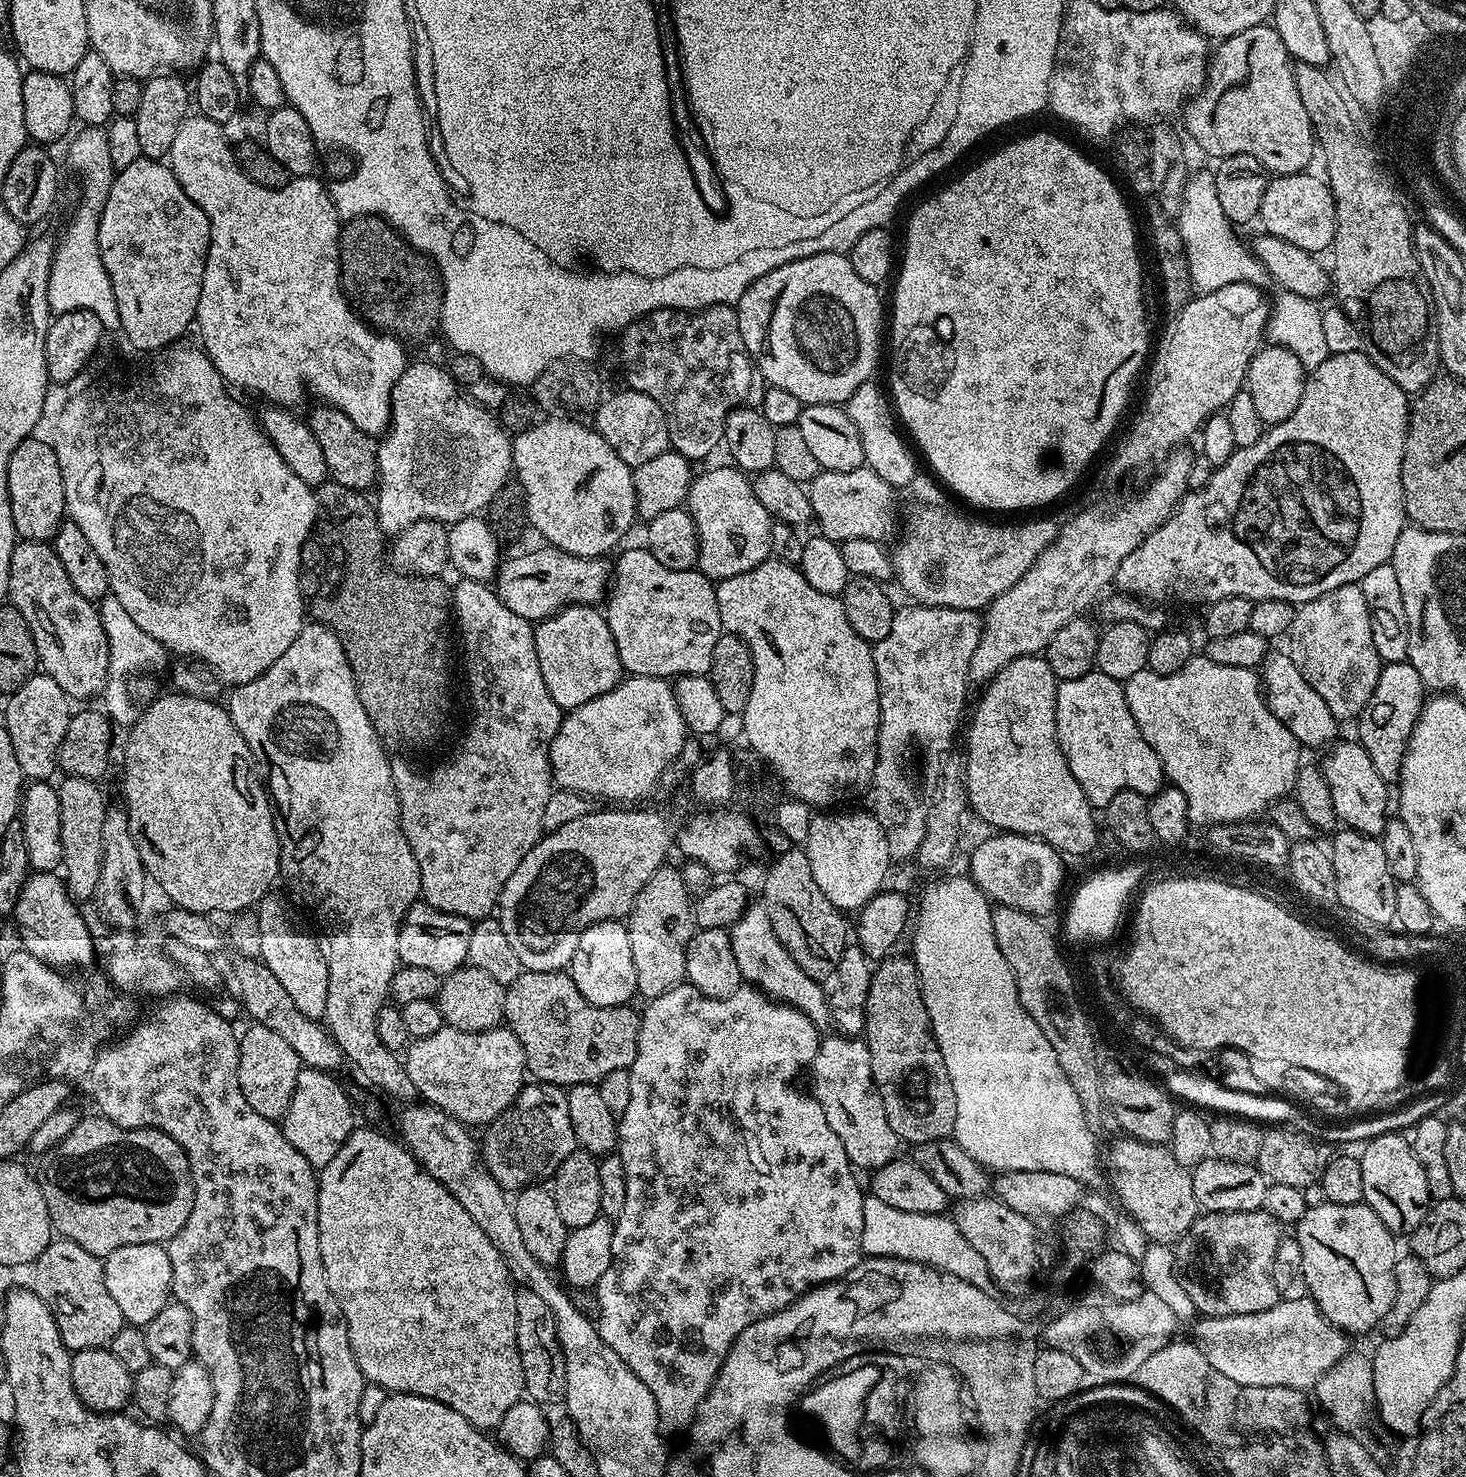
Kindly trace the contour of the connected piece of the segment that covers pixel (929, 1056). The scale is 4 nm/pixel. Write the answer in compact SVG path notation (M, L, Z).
M889 954L875 965L869 982L869 994L866 998L863 1014L865 1024L863 1035L870 1050L870 1066L874 1082L882 1102L886 1106L886 1118L890 1118L890 1130L905 1145L915 1146L946 1140L952 1136L954 1122L958 1118L958 1102L954 1098L954 1086L942 1058L942 1050L932 1032L932 1023L926 1010L924 991L920 985L920 975L916 961L911 955L896 956Z

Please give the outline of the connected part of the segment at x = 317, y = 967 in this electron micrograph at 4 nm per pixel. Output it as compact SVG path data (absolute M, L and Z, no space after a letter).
M278 892L268 893L260 900L256 908L259 922L262 950L260 959L274 974L278 982L286 989L286 994L294 1001L294 1006L311 1020L321 1021L326 1010L327 991L329 990L329 966L326 965L323 945L319 937L314 936L307 924L298 916L297 910Z

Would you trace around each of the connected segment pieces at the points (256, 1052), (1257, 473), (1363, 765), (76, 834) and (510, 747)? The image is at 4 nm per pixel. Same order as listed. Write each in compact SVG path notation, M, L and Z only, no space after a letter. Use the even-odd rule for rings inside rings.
M255 1022L249 1025L249 1028L245 1032L241 1031L238 1036L238 1086L242 1086L242 1098L246 1098L250 1107L262 1114L262 1118L283 1121L290 1106L290 1098L294 1098L294 1086L298 1082L298 1074L302 1067L300 1059L280 1035L274 1034L274 1030Z
M1363 351L1347 352L1346 354L1331 354L1317 368L1307 373L1304 389L1302 390L1302 402L1298 402L1298 410L1286 418L1286 422L1278 422L1271 425L1254 442L1245 448L1237 448L1230 458L1213 471L1207 480L1199 485L1200 488L1185 492L1180 499L1180 504L1172 517L1158 530L1151 532L1138 546L1138 550L1130 550L1126 558L1122 558L1122 566L1118 566L1115 587L1123 595L1135 596L1137 600L1151 602L1156 606L1167 605L1167 600L1177 600L1180 604L1201 604L1207 606L1218 602L1222 598L1241 596L1250 601L1257 600L1281 600L1290 602L1293 606L1308 603L1309 600L1318 598L1330 590L1338 590L1338 586L1347 584L1359 584L1370 570L1389 563L1394 554L1394 542L1398 542L1398 534L1406 526L1404 514L1404 491L1402 490L1402 450L1408 433L1408 414L1410 411L1410 396L1374 362L1365 356Z
M1359 742L1340 743L1335 743L1327 751L1328 757L1322 761L1324 777L1330 786L1330 796L1334 798L1337 821L1344 828L1352 828L1355 832L1379 838L1384 833L1384 827L1390 818L1390 812L1388 812L1389 781L1384 780L1382 774L1378 774L1370 754L1366 754L1366 750Z
M64 776L58 784L58 814L62 818L62 879L68 891L77 901L92 900L100 884L102 874L102 818L106 818L109 801L104 801L104 792L95 780Z
M478 580L459 581L460 585L454 588L450 596L450 604L454 609L454 624L460 627L460 640L464 643L464 668L468 671L468 696L476 707L476 717L460 744L460 749L449 758L445 764L437 768L428 768L425 772L419 772L412 764L407 764L407 759L396 758L391 761L392 781L394 790L398 794L400 803L400 821L402 822L402 834L406 834L406 842L410 842L410 850L414 858L418 858L418 870L420 871L420 895L423 903L434 906L446 914L461 916L470 921L478 921L491 917L497 911L500 895L506 886L506 878L518 870L522 858L530 854L530 850L537 844L545 831L542 822L542 813L546 810L546 802L550 802L550 794L554 791L552 778L552 763L550 762L550 748L552 739L558 734L562 719L562 710L554 698L550 698L550 690L546 690L546 681L542 678L542 666L538 666L538 650L534 646L534 634L536 633L533 621L522 618L510 610L498 598L495 587Z

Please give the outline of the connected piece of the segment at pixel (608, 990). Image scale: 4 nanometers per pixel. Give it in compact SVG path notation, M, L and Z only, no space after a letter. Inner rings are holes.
M603 920L592 924L578 938L578 950L570 965L574 986L594 1006L618 1006L628 1004L631 996L637 995L634 978L634 953L630 951L630 934L627 923L618 920Z

